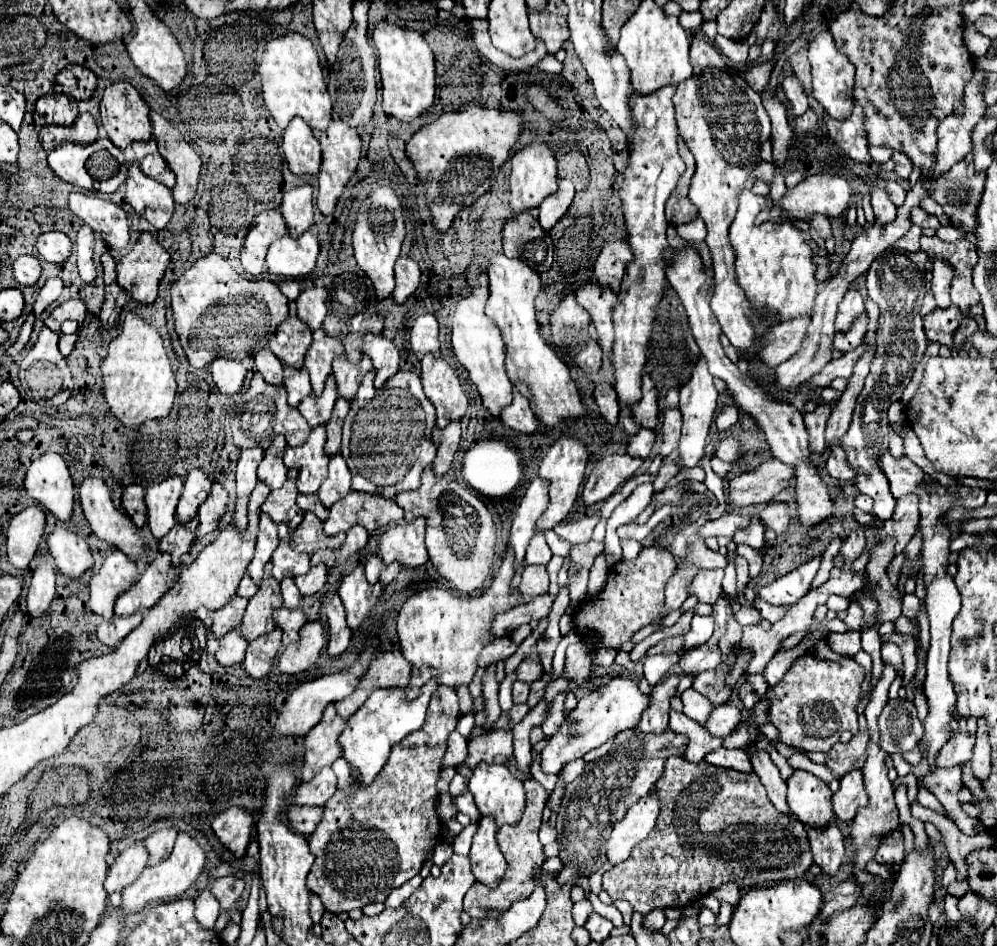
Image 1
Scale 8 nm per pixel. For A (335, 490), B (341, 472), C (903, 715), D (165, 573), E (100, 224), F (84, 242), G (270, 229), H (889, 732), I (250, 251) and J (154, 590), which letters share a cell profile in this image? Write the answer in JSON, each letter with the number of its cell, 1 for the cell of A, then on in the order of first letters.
{"A":1,"B":1,"C":2,"D":3,"E":4,"F":5,"G":6,"H":2,"I":6,"J":3}

